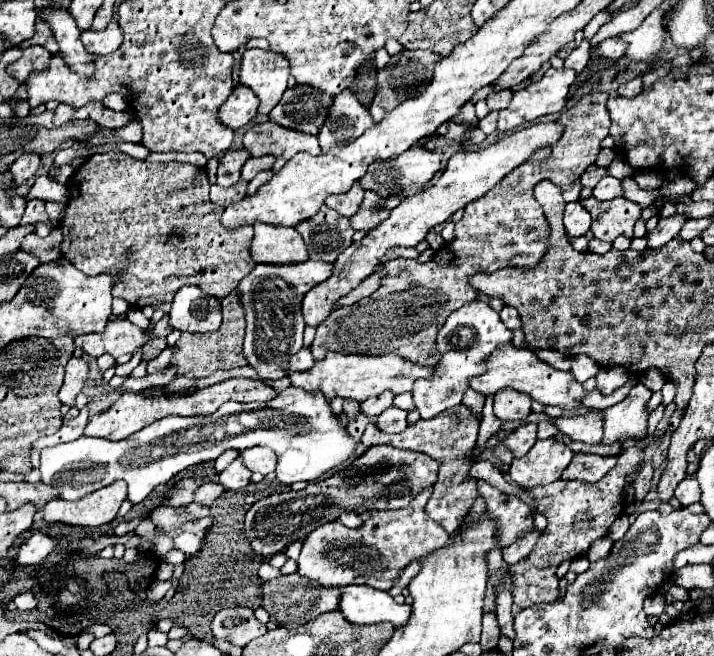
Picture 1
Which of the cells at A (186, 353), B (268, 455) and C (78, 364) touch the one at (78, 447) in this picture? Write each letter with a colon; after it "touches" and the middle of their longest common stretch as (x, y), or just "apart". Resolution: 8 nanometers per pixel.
A: apart
B: touches (266, 446)
C: apart

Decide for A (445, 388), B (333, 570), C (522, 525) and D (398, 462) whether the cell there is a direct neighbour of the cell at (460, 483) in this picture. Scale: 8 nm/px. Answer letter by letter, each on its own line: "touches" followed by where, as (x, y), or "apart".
A: touches (441, 412)
B: touches (432, 519)
C: touches (477, 489)
D: touches (415, 451)

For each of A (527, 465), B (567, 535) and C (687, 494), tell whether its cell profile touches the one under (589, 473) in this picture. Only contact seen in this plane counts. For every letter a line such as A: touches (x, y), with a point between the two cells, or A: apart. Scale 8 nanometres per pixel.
A: touches (567, 465)
B: touches (589, 481)
C: apart

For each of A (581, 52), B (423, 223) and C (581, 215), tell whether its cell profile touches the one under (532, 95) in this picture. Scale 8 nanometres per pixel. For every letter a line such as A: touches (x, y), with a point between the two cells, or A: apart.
A: touches (570, 69)
B: touches (520, 127)
C: apart

